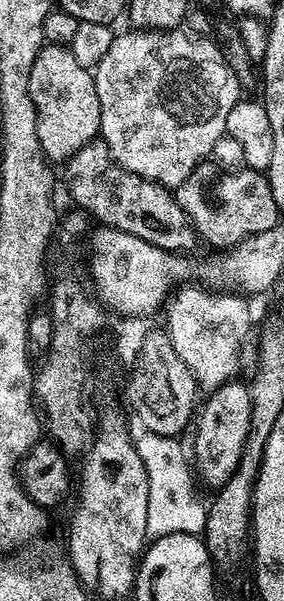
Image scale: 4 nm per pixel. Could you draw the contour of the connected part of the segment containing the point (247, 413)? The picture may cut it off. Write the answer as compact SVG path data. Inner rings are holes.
M221 382L210 392L213 393L206 398L202 408L200 405L195 416L195 420L197 418L197 433L193 436L193 448L191 444L191 460L195 465L195 472L200 483L202 480L203 483L210 484L210 489L216 490L229 481L231 474L235 474L235 470L239 466L239 458L243 454L243 446L247 442L247 430L251 426L251 394L248 383L245 382L242 384L224 384Z

